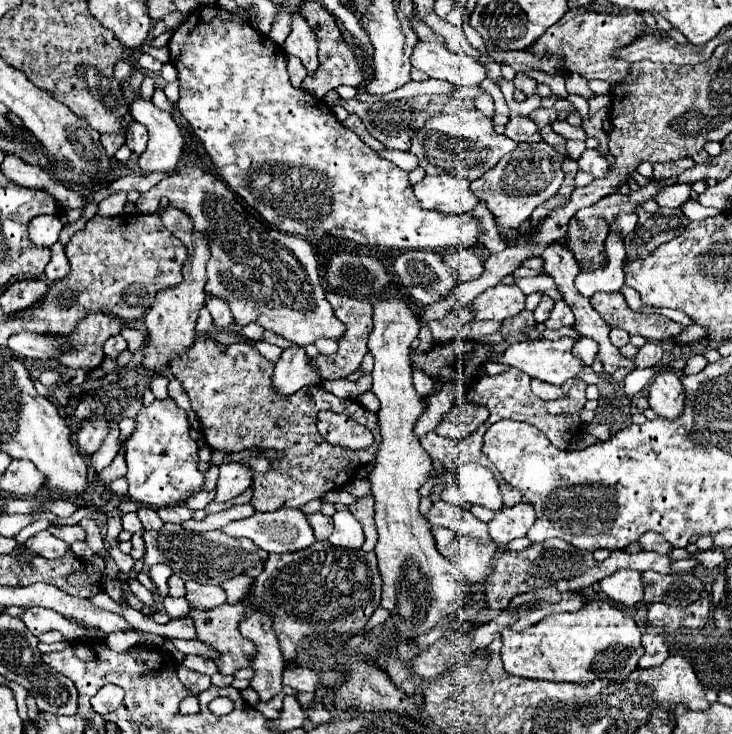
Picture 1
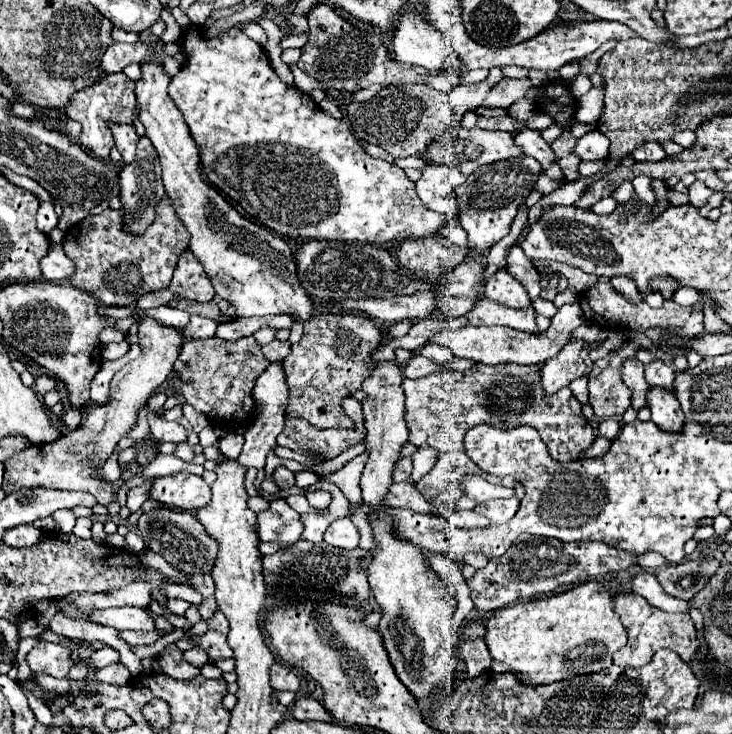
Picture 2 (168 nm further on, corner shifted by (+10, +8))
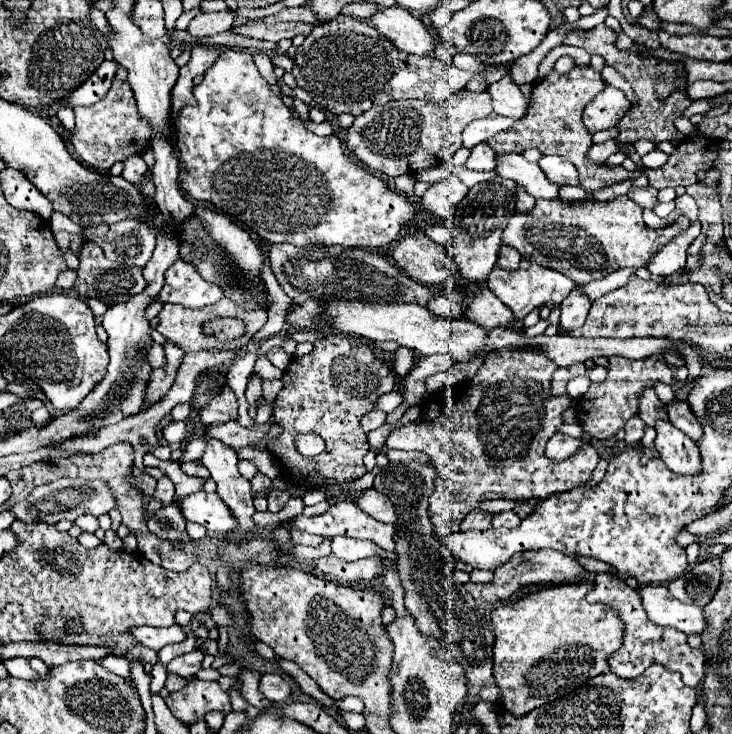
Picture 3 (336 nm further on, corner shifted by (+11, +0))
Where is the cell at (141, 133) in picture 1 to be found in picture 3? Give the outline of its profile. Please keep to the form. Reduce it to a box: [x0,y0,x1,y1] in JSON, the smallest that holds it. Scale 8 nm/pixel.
[122,157,148,185]

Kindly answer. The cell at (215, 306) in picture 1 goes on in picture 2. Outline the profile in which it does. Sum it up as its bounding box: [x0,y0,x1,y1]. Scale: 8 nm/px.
[181,315,217,339]

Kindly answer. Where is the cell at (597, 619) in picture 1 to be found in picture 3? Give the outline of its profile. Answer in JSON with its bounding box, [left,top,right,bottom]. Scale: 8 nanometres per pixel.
[492,581,624,717]

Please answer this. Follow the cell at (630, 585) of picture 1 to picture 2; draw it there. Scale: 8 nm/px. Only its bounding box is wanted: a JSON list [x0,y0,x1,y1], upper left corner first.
[631,573,687,613]

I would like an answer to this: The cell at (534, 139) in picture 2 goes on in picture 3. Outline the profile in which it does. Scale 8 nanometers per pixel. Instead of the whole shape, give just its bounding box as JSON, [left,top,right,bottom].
[538,155,580,185]

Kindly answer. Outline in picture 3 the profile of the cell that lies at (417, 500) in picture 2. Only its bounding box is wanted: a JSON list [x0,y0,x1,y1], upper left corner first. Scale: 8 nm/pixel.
[356,489,396,523]

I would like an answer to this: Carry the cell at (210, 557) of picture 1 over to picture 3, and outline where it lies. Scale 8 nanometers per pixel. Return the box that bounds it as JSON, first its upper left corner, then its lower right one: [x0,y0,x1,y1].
[148,501,188,541]

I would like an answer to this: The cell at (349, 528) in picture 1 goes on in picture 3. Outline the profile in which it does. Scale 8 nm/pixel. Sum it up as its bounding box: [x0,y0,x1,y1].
[332,537,396,561]

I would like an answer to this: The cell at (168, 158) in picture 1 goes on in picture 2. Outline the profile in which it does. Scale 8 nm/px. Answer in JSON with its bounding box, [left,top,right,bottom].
[119,137,165,231]

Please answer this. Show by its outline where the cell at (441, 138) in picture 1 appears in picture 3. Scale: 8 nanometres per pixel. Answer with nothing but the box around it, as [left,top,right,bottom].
[496,153,560,199]

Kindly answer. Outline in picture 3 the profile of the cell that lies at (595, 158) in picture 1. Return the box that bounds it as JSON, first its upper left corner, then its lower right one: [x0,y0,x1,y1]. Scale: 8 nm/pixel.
[588,139,618,163]

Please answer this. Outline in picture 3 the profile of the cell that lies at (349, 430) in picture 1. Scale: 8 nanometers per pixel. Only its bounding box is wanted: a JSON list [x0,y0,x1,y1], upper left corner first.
[208,333,396,489]

